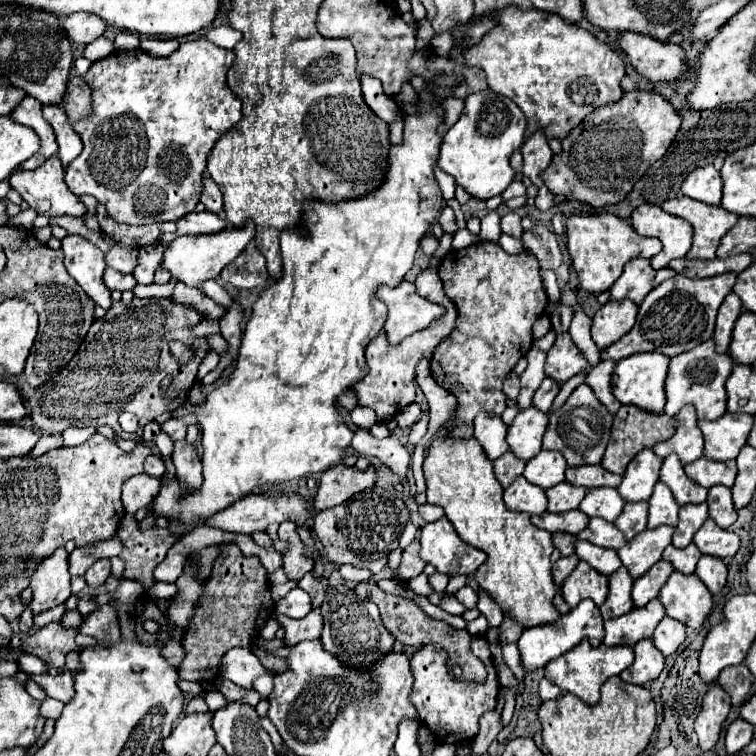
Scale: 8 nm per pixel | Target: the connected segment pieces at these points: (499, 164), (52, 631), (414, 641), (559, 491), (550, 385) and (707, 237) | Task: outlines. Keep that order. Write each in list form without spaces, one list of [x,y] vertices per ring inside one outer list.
[[[490,89],[472,93],[466,99],[466,107],[460,119],[450,127],[442,139],[438,167],[456,179],[470,197],[486,201],[500,195],[512,181],[514,169],[510,167],[510,155],[522,145],[526,133],[526,119],[520,107]]]
[[[48,623],[34,635],[24,637],[20,641],[20,651],[40,657],[50,667],[62,669],[64,655],[74,649],[74,643],[68,645],[74,641],[74,635],[78,635],[78,629],[66,629],[62,623]]]
[[[368,581],[368,583],[360,583],[356,587],[356,593],[360,597],[366,597],[370,601],[374,601],[380,609],[380,615],[382,615],[382,621],[386,623],[388,631],[402,643],[402,645],[414,645],[414,647],[422,647],[426,643],[434,643],[434,645],[440,645],[440,635],[444,635],[446,631],[450,631],[452,627],[448,627],[446,623],[442,621],[436,621],[428,615],[424,615],[420,611],[420,607],[408,599],[402,599],[402,597],[396,597],[396,595],[388,595],[384,593],[374,581]]]
[[[566,481],[558,483],[550,489],[546,489],[548,511],[550,513],[566,513],[566,511],[578,509],[584,495],[586,495],[584,487],[570,487],[570,483],[566,483]]]
[[[544,379],[542,381],[542,385],[536,389],[536,393],[534,393],[534,399],[532,399],[532,405],[538,409],[540,407],[540,411],[548,411],[550,409],[550,405],[552,405],[552,401],[554,401],[554,397],[556,397],[556,393],[558,393],[558,385],[552,381],[552,379]]]
[[[684,195],[668,199],[662,203],[662,209],[670,215],[686,219],[694,229],[694,241],[686,259],[714,259],[720,239],[738,221],[738,215],[724,211],[722,207],[710,207]]]

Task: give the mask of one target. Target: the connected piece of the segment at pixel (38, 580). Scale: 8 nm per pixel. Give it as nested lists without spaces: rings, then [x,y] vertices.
[[[56,549],[50,557],[40,561],[36,573],[32,575],[32,613],[48,611],[56,605],[62,605],[70,593],[70,573],[68,573],[68,553]]]

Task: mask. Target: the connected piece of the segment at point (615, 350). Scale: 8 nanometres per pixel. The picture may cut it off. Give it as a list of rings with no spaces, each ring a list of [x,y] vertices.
[[[722,273],[718,277],[708,277],[708,279],[688,279],[684,275],[676,275],[668,279],[642,301],[638,311],[638,323],[630,331],[630,335],[602,349],[600,357],[620,361],[624,357],[642,351],[658,351],[668,357],[674,357],[712,339],[718,307],[732,291],[734,283],[736,283],[736,273]]]

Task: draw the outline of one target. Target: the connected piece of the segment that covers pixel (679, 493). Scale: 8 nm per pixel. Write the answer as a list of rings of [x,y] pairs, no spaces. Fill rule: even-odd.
[[[670,455],[664,459],[662,469],[660,469],[660,481],[664,485],[668,485],[668,489],[672,491],[678,505],[706,501],[708,489],[694,485],[694,481],[686,477],[684,467],[676,455]]]

